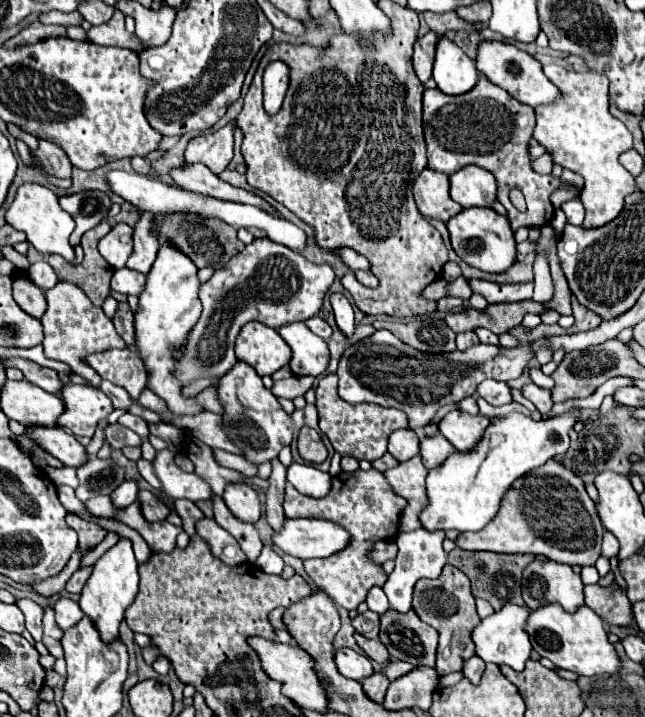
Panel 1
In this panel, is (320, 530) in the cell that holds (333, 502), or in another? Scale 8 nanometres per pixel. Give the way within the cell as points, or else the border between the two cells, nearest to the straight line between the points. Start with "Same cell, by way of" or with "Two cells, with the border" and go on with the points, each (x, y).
Two cells, with the border (285, 518), (323, 519), (339, 525), (349, 533), (350, 540), (341, 551), (326, 558), (304, 560)

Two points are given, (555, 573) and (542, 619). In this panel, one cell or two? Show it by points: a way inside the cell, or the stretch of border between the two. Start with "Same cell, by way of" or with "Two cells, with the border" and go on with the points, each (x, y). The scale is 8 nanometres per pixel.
Two cells, with the border (531, 611), (537, 611), (540, 607), (545, 607), (550, 603), (559, 603), (563, 610), (568, 611), (569, 614), (575, 614), (585, 604)

